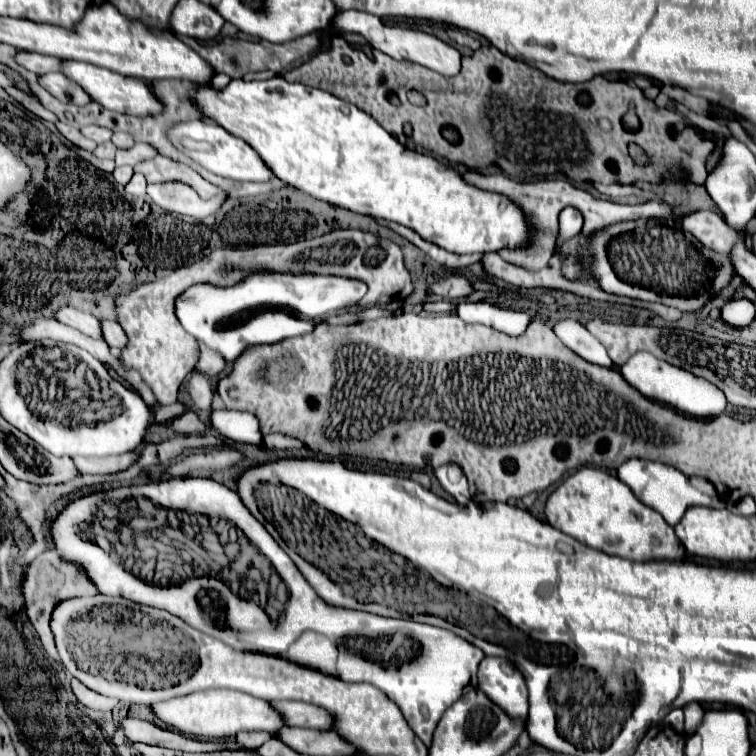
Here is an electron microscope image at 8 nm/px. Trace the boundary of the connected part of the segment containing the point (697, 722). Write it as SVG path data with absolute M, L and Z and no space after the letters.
M691 702L689 706L683 708L683 712L685 712L685 732L695 734L697 728L701 726L701 722L703 722L705 708L699 702Z

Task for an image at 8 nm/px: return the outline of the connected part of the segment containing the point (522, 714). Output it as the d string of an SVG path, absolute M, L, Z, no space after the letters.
M485 656L479 664L479 688L511 720L527 718L527 686L519 670L507 660Z

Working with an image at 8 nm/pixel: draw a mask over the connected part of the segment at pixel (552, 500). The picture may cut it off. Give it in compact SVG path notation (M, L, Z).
M579 468L571 474L549 498L545 504L547 522L561 530L563 534L603 550L607 554L625 556L629 560L673 560L685 558L683 546L675 536L673 528L663 520L663 516L641 500L637 500L627 484L617 476L611 476L599 468Z

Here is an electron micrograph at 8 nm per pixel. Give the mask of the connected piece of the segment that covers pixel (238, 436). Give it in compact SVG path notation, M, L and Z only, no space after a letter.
M211 410L211 426L233 442L243 444L261 444L263 434L259 428L259 420L249 412L239 410Z

